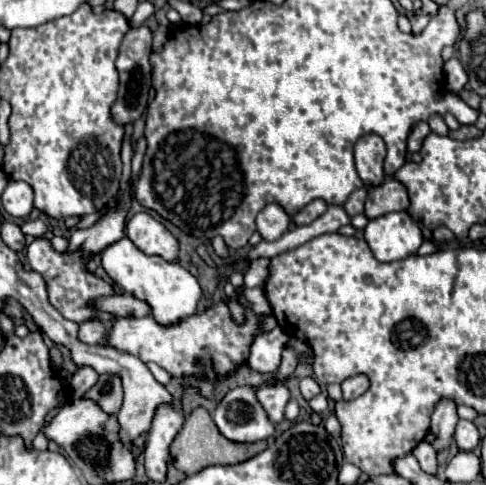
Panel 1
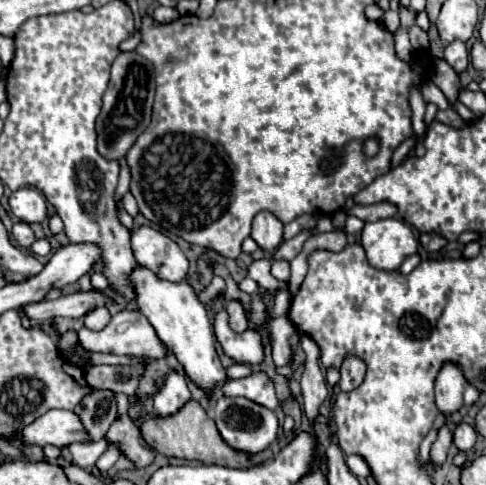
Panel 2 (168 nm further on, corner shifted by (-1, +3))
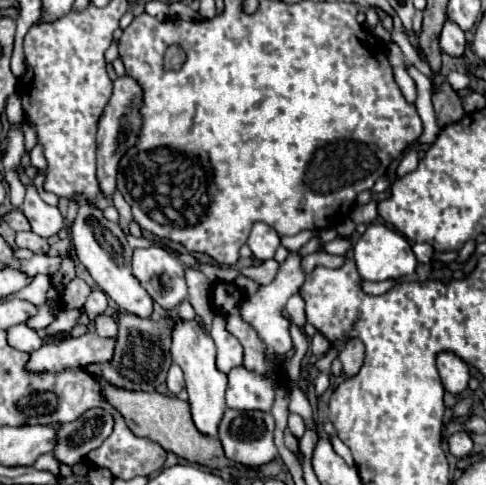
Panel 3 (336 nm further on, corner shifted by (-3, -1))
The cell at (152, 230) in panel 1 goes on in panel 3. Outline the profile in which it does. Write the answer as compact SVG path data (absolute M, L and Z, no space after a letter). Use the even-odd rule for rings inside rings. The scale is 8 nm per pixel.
M158 246L136 248L132 258L132 272L146 288L150 298L164 310L172 310L188 296L184 266Z

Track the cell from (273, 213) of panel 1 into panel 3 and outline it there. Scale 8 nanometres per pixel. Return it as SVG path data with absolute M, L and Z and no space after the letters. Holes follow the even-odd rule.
M256 222L252 226L250 238L248 238L248 246L250 246L254 258L258 258L258 260L270 260L270 258L274 258L276 248L280 246L280 236L268 224Z

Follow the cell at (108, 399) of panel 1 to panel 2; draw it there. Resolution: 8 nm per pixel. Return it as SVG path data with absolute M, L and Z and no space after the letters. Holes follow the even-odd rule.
M98 390L82 398L82 402L74 408L76 416L84 424L88 444L98 442L108 432L110 424L116 420L116 400L110 390Z

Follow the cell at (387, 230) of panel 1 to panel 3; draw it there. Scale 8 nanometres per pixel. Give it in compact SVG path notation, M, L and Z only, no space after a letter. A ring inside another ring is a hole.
M380 222L370 224L368 230L360 236L360 240L354 244L354 260L356 260L360 276L372 282L382 282L388 278L398 280L406 274L412 274L418 264L410 242L398 230L388 228L386 224L380 224Z

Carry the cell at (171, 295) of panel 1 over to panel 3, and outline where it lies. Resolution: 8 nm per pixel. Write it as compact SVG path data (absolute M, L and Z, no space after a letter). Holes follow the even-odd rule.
M178 320L170 328L170 354L174 364L178 364L186 378L186 392L190 396L190 408L192 408L192 420L196 428L202 434L216 436L218 434L218 422L226 410L224 392L226 392L226 374L216 368L216 346L214 340L206 334L204 326L198 320Z

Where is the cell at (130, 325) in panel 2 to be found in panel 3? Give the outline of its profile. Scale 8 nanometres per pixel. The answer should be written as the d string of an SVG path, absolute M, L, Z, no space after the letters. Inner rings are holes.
M88 330L80 338L68 338L60 346L44 344L30 354L30 372L56 372L62 368L84 368L88 364L104 364L114 356L116 338L100 338Z

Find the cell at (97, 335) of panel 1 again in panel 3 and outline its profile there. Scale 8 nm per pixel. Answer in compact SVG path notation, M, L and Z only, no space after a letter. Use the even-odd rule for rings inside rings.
M100 314L100 316L96 316L94 330L96 330L98 336L102 336L102 338L110 338L110 336L116 336L116 332L118 332L118 324L116 324L114 316Z

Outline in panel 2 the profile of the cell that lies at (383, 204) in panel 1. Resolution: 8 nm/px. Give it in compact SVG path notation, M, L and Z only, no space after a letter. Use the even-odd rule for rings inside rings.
M378 202L372 206L362 206L362 204L354 204L348 214L364 220L364 222L376 222L382 218L392 218L396 214L396 206L388 204L388 202Z

